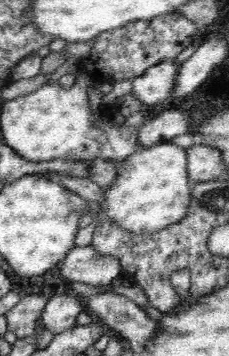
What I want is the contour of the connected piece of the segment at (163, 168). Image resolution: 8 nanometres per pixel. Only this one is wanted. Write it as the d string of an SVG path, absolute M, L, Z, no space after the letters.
M170 142L132 153L118 168L112 187L104 190L104 202L99 203L101 211L94 216L92 223L98 226L111 221L122 229L138 234L160 231L178 224L186 215L194 193L192 187L195 183L188 178L187 163L186 149Z

